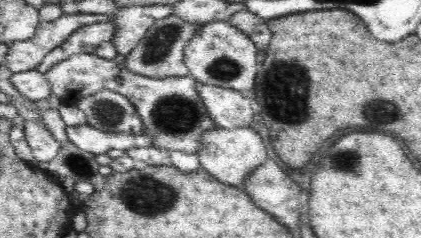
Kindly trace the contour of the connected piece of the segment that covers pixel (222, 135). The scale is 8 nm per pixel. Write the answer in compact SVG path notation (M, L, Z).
M216 126L211 131L203 133L201 147L199 147L197 155L199 156L201 167L206 172L209 172L217 181L239 188L243 186L245 179L255 169L259 169L271 155L271 151L265 149L265 145L261 141L263 139L251 127L223 129Z

